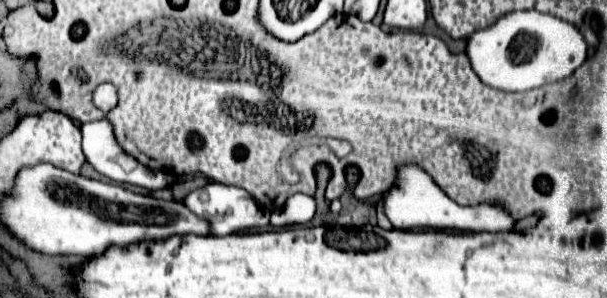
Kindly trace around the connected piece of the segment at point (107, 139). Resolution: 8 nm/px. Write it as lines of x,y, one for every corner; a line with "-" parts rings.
99,119
99,121
91,121
91,123
83,123
81,125
83,131
83,153
87,157
87,161
105,177
117,181
117,183
131,183
131,185
139,185
151,191
157,189
165,189
171,185
171,181
163,175
163,171
151,171
145,165
141,165
137,159
133,159
129,153
125,153
121,149
121,145
115,139
115,131
113,125
107,119

